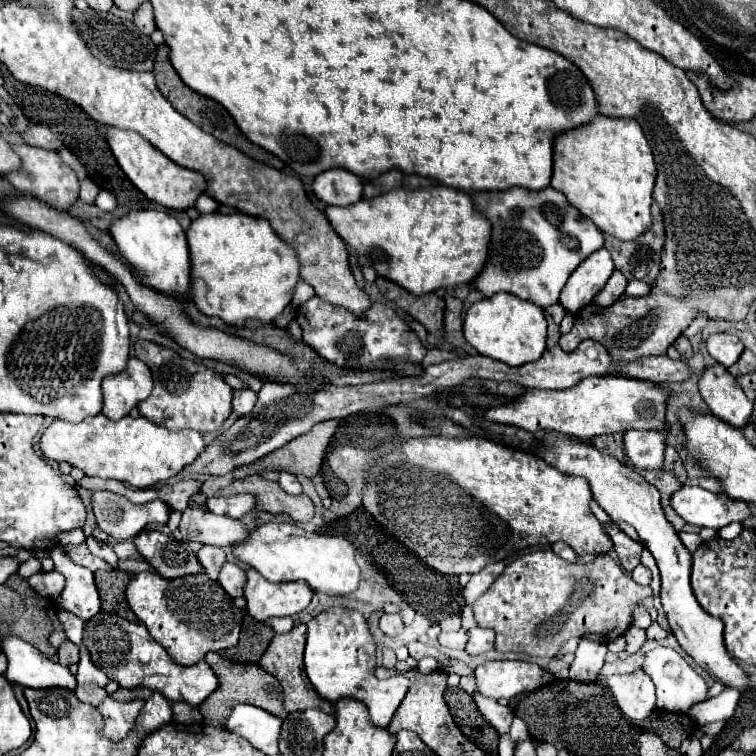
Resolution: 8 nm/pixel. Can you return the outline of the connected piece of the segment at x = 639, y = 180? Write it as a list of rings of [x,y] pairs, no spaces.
[[[598,115],[592,121],[576,127],[574,131],[570,129],[556,135],[552,149],[554,149],[554,169],[550,185],[556,191],[564,193],[568,203],[580,209],[584,217],[592,219],[600,231],[610,233],[618,239],[638,239],[644,231],[648,231],[648,225],[652,225],[650,205],[656,179],[656,165],[650,153],[650,145],[644,137],[644,131],[634,119]]]

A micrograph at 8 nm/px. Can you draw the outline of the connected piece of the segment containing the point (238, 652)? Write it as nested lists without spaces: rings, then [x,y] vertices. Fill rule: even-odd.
[[[246,615],[244,623],[242,623],[238,645],[220,651],[220,655],[228,657],[232,661],[258,663],[260,657],[264,655],[268,643],[272,641],[272,637],[274,637],[274,631],[270,629],[270,625],[260,623],[260,621],[252,619],[250,615]]]

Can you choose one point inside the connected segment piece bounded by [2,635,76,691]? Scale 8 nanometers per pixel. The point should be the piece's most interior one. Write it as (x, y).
(27, 666)

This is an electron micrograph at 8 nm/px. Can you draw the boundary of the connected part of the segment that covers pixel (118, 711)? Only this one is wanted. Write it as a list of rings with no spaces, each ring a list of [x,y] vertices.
[[[106,697],[104,703],[98,707],[104,715],[102,735],[114,742],[124,739],[134,729],[134,723],[142,705],[144,705],[142,699],[122,703],[122,701],[114,701],[112,697]]]

